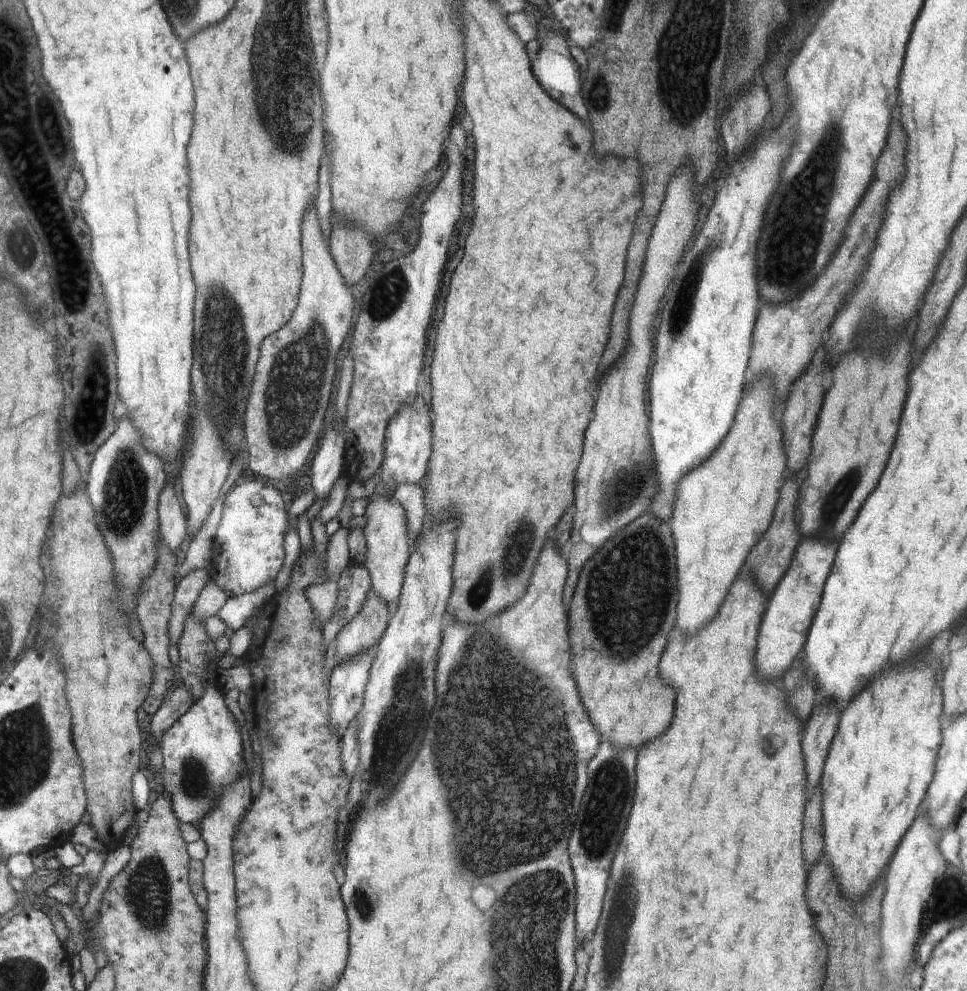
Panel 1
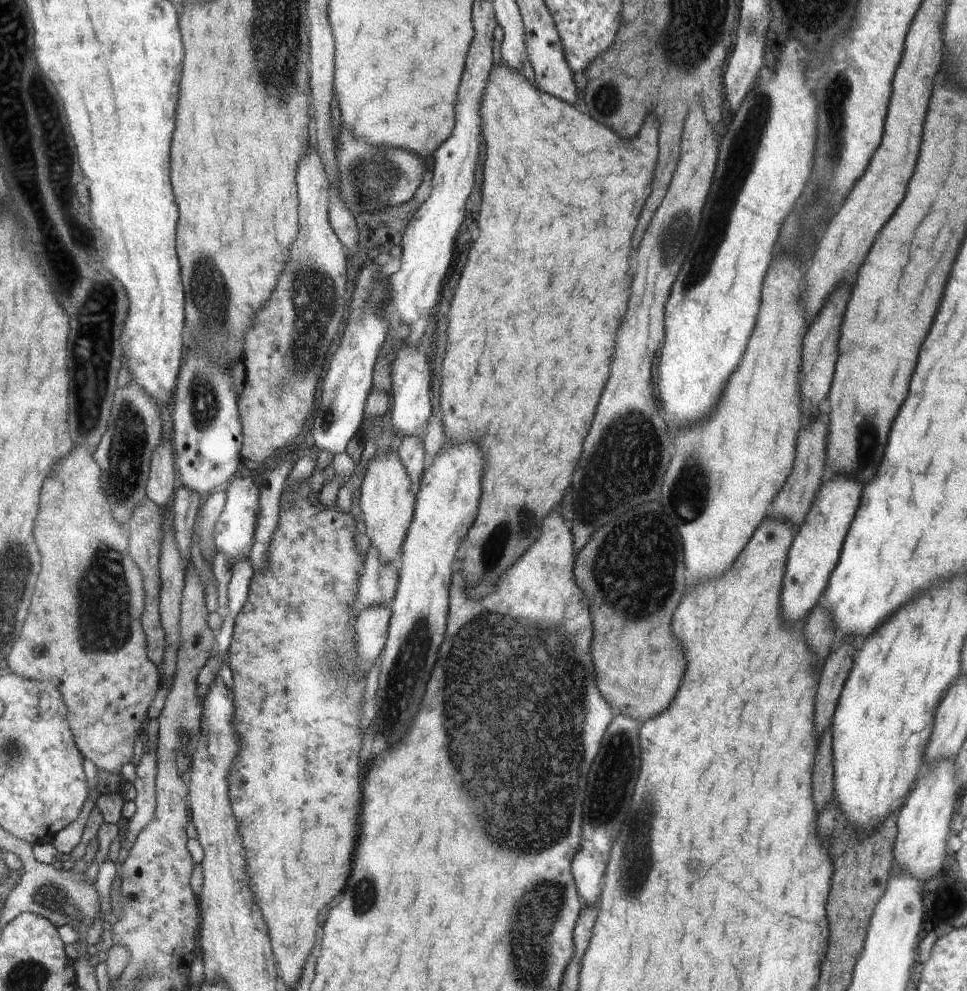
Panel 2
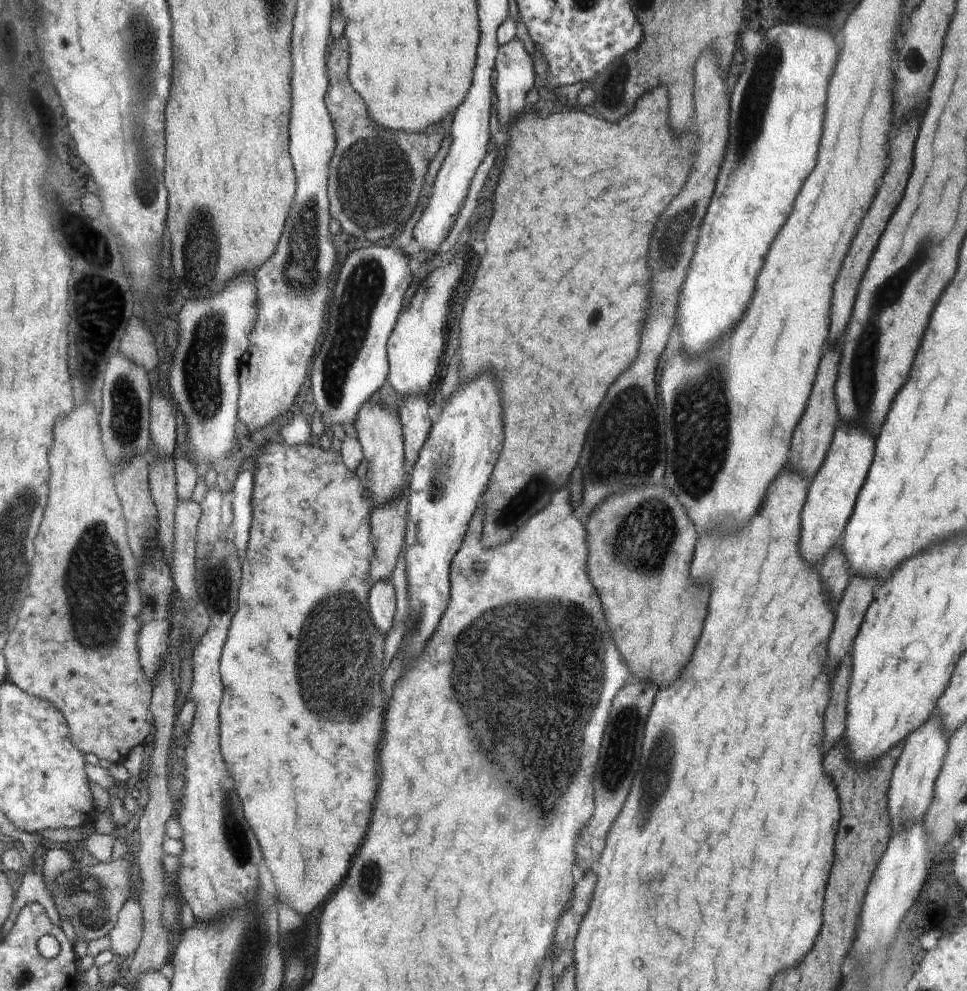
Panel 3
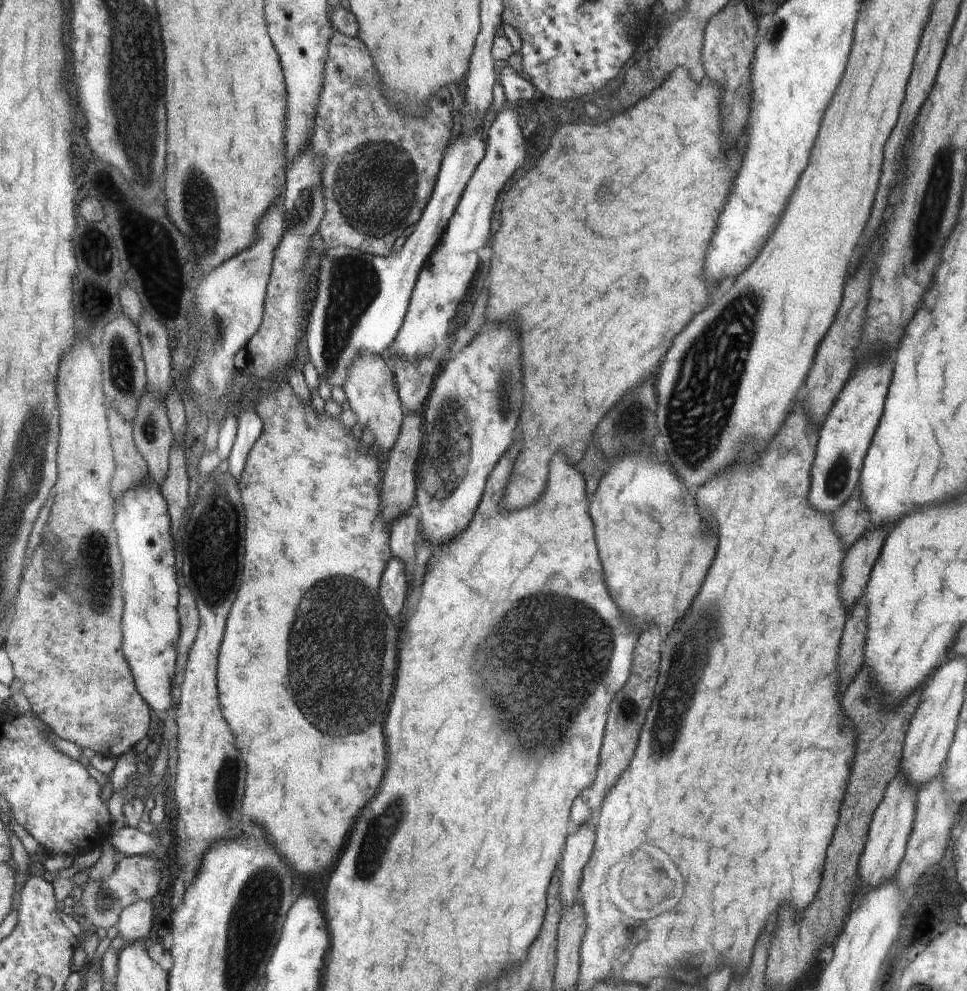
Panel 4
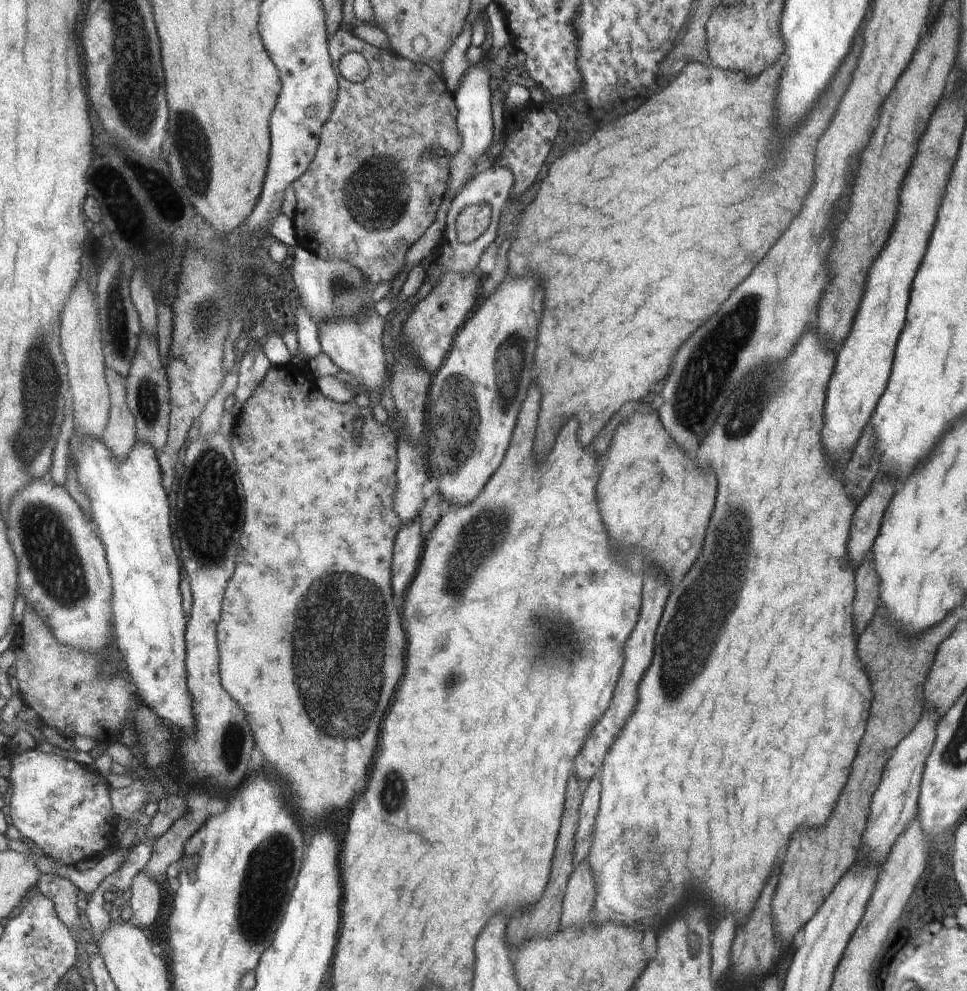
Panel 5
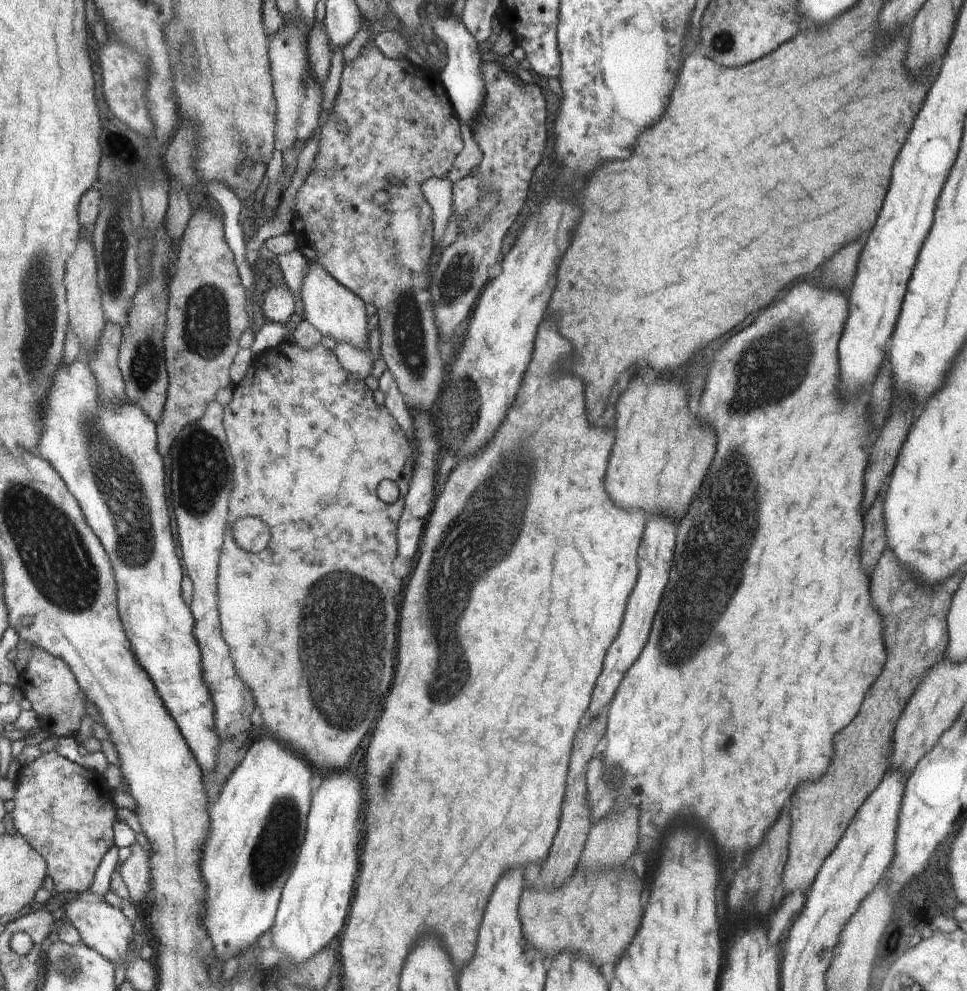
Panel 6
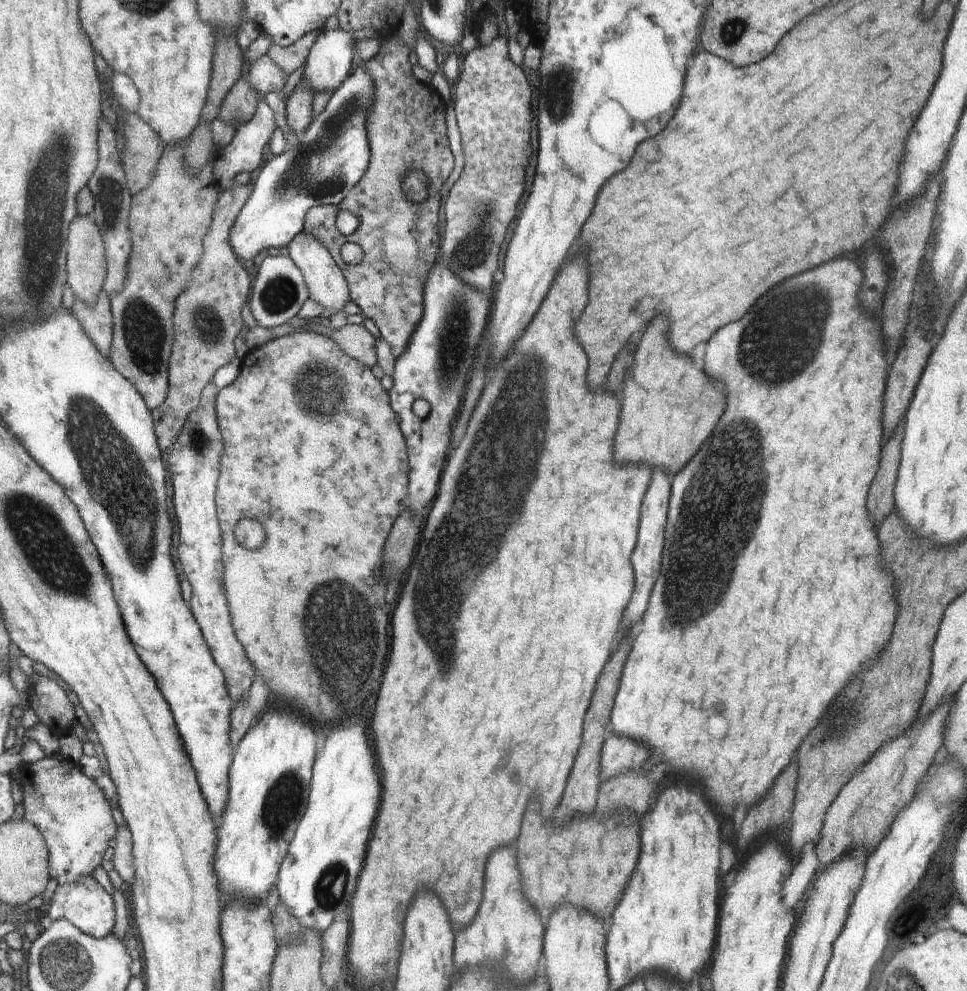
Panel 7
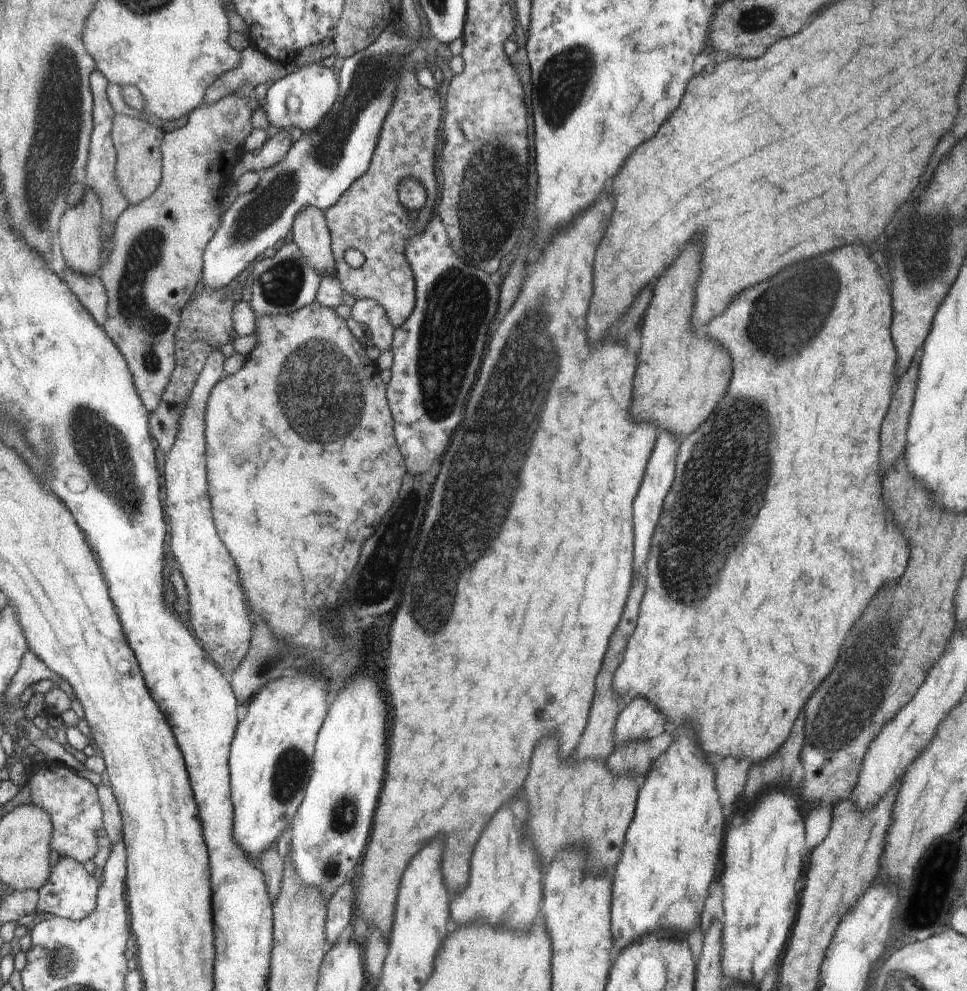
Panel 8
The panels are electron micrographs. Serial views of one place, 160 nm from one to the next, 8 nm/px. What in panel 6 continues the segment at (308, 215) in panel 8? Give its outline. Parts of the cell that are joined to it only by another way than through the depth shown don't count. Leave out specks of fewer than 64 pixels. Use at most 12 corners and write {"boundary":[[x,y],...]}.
{"boundary":[[318,261],[301,280],[305,318],[337,344],[368,343],[364,301]]}

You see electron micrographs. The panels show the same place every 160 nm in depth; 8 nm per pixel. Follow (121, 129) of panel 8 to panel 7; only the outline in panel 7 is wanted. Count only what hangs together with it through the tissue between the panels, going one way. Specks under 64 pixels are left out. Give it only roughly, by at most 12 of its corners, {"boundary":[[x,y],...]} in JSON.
{"boundary":[[124,112],[129,188],[152,182],[163,142],[135,112]]}

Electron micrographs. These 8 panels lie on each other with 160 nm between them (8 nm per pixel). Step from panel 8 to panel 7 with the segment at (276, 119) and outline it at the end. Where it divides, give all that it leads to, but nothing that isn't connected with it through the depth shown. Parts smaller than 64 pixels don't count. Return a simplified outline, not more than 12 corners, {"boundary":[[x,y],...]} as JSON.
{"boundary":[[346,31],[320,33],[301,84],[313,94],[338,90],[351,73]]}

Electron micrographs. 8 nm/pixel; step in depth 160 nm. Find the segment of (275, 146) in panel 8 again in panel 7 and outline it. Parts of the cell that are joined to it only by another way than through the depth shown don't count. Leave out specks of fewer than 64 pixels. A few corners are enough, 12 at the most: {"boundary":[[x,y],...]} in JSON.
{"boundary":[[301,82],[285,102],[298,135],[312,122],[313,93]]}

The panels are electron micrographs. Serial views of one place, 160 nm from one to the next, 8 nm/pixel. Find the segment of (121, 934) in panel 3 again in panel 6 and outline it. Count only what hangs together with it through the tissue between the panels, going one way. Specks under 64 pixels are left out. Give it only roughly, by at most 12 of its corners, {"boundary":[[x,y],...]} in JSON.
{"boundary":[[139,843],[120,864],[134,902],[152,886],[149,853]]}

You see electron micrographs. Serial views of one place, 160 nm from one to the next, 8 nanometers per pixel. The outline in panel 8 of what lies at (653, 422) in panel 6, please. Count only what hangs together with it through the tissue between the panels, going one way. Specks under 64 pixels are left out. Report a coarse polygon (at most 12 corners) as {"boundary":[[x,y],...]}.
{"boundary":[[698,244],[658,278],[632,416],[683,440],[732,376],[693,328]]}

